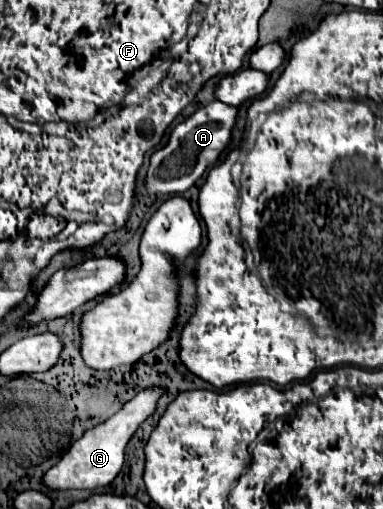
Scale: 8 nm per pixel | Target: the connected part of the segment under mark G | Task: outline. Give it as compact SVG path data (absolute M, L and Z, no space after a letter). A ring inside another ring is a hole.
M145 389L137 393L129 403L123 405L119 413L109 417L105 423L85 431L85 435L71 443L71 447L61 455L61 459L43 475L43 485L51 491L67 491L67 489L97 489L107 487L121 471L123 457L125 457L125 445L135 435L137 427L153 413L157 407L157 389Z

